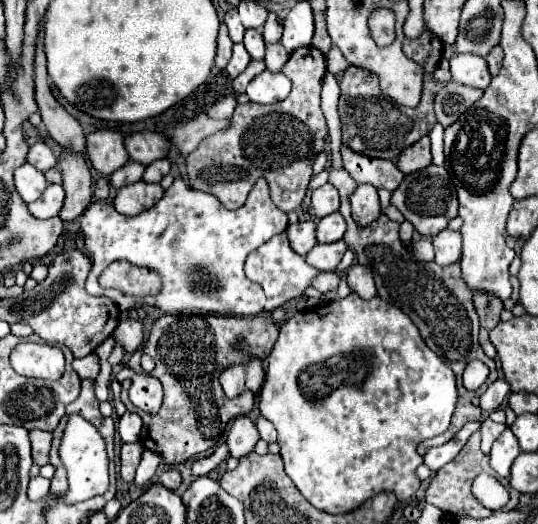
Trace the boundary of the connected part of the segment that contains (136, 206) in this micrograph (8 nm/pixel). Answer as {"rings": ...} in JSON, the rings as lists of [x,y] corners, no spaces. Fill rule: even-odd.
{"rings":[[[138,181],[134,185],[126,185],[118,189],[114,207],[122,215],[136,215],[136,213],[142,213],[144,209],[150,209],[162,195],[164,195],[164,189],[160,183],[154,185],[154,183]]]}

